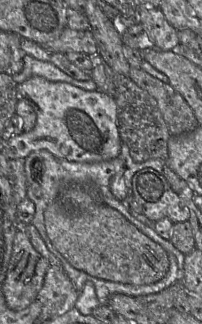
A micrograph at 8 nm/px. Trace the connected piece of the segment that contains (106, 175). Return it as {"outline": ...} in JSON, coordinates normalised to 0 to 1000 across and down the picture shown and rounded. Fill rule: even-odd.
{"outline":[[[604,441],[604,444],[599,444],[599,460],[594,460],[594,469],[589,469],[589,475],[584,475],[584,478],[579,478],[579,481],[574,481],[574,485],[569,485],[569,488],[559,488],[559,491],[550,491],[550,494],[520,494],[520,497],[490,497],[490,500],[381,500],[381,497],[342,497],[342,494],[327,494],[327,491],[312,491],[312,488],[292,488],[292,485],[282,485],[282,481],[272,481],[272,478],[262,478],[262,475],[257,475],[257,472],[248,472],[248,469],[243,469],[243,466],[233,466],[233,463],[178,463],[178,466],[163,466],[163,469],[153,469],[153,472],[149,472],[149,475],[144,475],[144,478],[139,478],[139,481],[134,481],[134,485],[129,485],[129,488],[124,488],[124,491],[119,491],[119,531],[124,531],[124,546],[129,546],[129,596],[134,596],[134,608],[139,608],[139,611],[144,611],[144,614],[149,614],[149,617],[153,617],[153,620],[158,620],[158,623],[163,623],[163,627],[168,627],[168,633],[173,633],[173,657],[168,657],[168,667],[163,667],[163,676],[158,676],[158,694],[168,694],[168,701],[173,701],[173,704],[178,704],[178,707],[183,707],[183,713],[188,713],[188,719],[193,719],[193,722],[198,722],[198,728],[203,728],[203,735],[208,735],[208,738],[213,738],[213,741],[218,741],[218,747],[223,747],[223,753],[228,753],[228,759],[233,759],[233,769],[238,769],[238,772],[243,772],[243,775],[248,775],[248,778],[252,778],[252,781],[257,781],[257,784],[262,784],[262,787],[267,787],[267,790],[272,790],[272,793],[277,793],[277,796],[282,796],[282,799],[287,799],[287,802],[292,802],[292,809],[297,809],[297,818],[302,818],[302,824],[307,824],[307,830],[312,830],[312,836],[317,836],[317,840],[322,840],[322,843],[327,843],[327,849],[332,849],[332,846],[337,846],[337,849],[342,849],[342,852],[351,852],[351,855],[356,855],[356,867],[361,867],[361,870],[366,870],[366,877],[371,877],[371,883],[376,883],[376,889],[381,889],[381,892],[386,892],[386,895],[391,895],[391,898],[396,898],[396,901],[401,901],[401,898],[406,898],[406,892],[411,892],[411,889],[416,889],[416,880],[421,880],[421,873],[426,873],[426,870],[436,870],[436,867],[446,867],[446,861],[441,861],[441,855],[455,855],[455,858],[465,858],[465,861],[480,861],[480,864],[500,864],[500,867],[530,867],[530,864],[510,864],[510,861],[485,861],[485,858],[470,858],[470,855],[460,855],[460,852],[446,852],[446,849],[441,849],[441,846],[431,846],[431,843],[421,843],[421,840],[411,840],[411,836],[401,836],[401,833],[386,833],[386,830],[371,830],[371,827],[366,827],[366,824],[361,824],[361,821],[351,821],[351,815],[347,815],[347,812],[342,812],[342,809],[337,809],[337,806],[332,806],[332,802],[327,802],[327,799],[322,799],[322,796],[317,796],[317,793],[312,793],[312,790],[307,790],[307,787],[302,787],[302,784],[297,784],[297,781],[292,781],[292,778],[287,778],[287,772],[282,772],[282,769],[277,769],[277,765],[272,765],[272,762],[267,762],[267,756],[262,756],[262,753],[257,753],[257,747],[252,747],[252,741],[248,741],[248,738],[243,738],[243,735],[238,735],[238,728],[233,728],[233,719],[228,719],[228,707],[223,707],[223,691],[218,691],[218,654],[223,654],[223,648],[228,648],[228,639],[233,639],[233,636],[238,636],[238,630],[243,630],[243,627],[248,627],[248,623],[257,623],[257,620],[262,620],[262,617],[302,617],[302,620],[307,620],[307,596],[312,596],[312,593],[317,593],[317,586],[332,586],[332,583],[337,583],[337,580],[347,580],[347,577],[356,577],[356,574],[460,574],[460,577],[470,577],[470,580],[475,580],[475,583],[480,583],[480,586],[485,586],[485,593],[490,593],[490,602],[495,602],[495,608],[500,608],[500,620],[505,620],[505,627],[510,627],[510,630],[520,630],[520,633],[535,633],[535,636],[545,636],[545,639],[554,639],[554,642],[564,642],[564,645],[569,645],[569,648],[579,648],[579,651],[589,651],[589,654],[594,654],[594,657],[599,657],[599,660],[604,660],[604,664],[609,664],[609,667],[614,667],[614,670],[619,670],[619,673],[624,673],[624,676],[629,676],[629,679],[634,679],[634,682],[644,682],[644,685],[649,685],[649,688],[653,688],[653,691],[658,691],[658,694],[663,694],[663,698],[668,698],[668,701],[678,701],[678,704],[683,704],[683,707],[688,707],[688,710],[693,710],[693,713],[698,713],[698,716],[703,716],[703,719],[708,719],[708,722],[713,722],[713,725],[723,725],[723,728],[728,728],[728,731],[738,731],[738,735],[743,735],[743,738],[748,738],[748,741],[757,741],[757,744],[762,744],[762,747],[772,747],[772,750],[782,750],[782,753],[787,753],[787,756],[797,756],[797,762],[802,762],[802,765],[807,765],[807,769],[817,769],[817,772],[822,772],[822,775],[827,775],[827,781],[847,781],[847,784],[856,784],[856,787],[861,787],[861,790],[866,790],[866,796],[871,796],[871,802],[876,802],[876,821],[881,821],[881,867],[896,867],[896,870],[901,870],[901,840],[906,840],[906,827],[911,827],[911,799],[916,799],[916,784],[906,784],[906,781],[901,781],[901,778],[896,778],[896,775],[886,775],[886,772],[881,772],[881,769],[876,769],[876,765],[871,765],[871,762],[866,762],[866,759],[861,759],[861,756],[856,756],[856,753],[851,753],[851,750],[847,750],[847,747],[842,747],[842,744],[837,744],[837,741],[822,741],[822,738],[812,738],[812,735],[802,735],[802,731],[797,731],[797,728],[792,728],[792,725],[782,725],[782,722],[777,722],[777,719],[772,719],[772,716],[767,716],[767,713],[762,713],[762,707],[757,707],[757,704],[752,704],[752,701],[743,701],[743,698],[733,698],[733,694],[723,694],[723,691],[713,691],[713,688],[703,688],[703,685],[693,685],[693,682],[688,682],[688,679],[683,679],[683,676],[673,676],[673,673],[668,673],[668,670],[663,670],[663,667],[658,667],[658,664],[653,664],[653,660],[649,660],[649,657],[644,657],[644,654],[639,654],[639,651],[634,651],[634,648],[629,648],[629,645],[624,645],[624,642],[619,642],[619,639],[634,639],[634,642],[639,642],[639,645],[644,645],[644,630],[639,630],[639,623],[644,623],[644,617],[649,617],[649,611],[658,611],[658,590],[653,590],[653,546],[658,546],[658,540],[663,540],[663,537],[668,537],[668,534],[673,534],[673,531],[683,531],[683,528],[688,528],[688,525],[698,525],[698,522],[713,522],[713,519],[728,519],[728,515],[743,515],[743,519],[762,519],[762,522],[767,522],[767,525],[772,525],[772,528],[777,528],[777,531],[787,531],[787,534],[802,534],[802,531],[807,531],[807,522],[812,522],[812,509],[817,509],[817,497],[812,497],[812,494],[792,494],[792,491],[738,491],[738,494],[723,494],[723,497],[713,497],[713,500],[668,500],[668,497],[663,497],[663,494],[658,494],[658,491],[653,491],[653,485],[649,485],[649,478],[644,478],[644,466],[639,466],[639,457],[634,457],[634,451],[629,451],[629,448],[624,448],[624,444],[614,444],[614,441]],[[579,534],[609,534],[609,543],[614,543],[614,552],[619,552],[619,559],[624,559],[624,571],[629,571],[629,605],[624,605],[624,611],[619,611],[619,614],[614,614],[614,617],[599,617],[599,620],[589,620],[589,617],[584,617],[584,614],[574,614],[574,611],[569,611],[569,608],[564,608],[564,605],[559,605],[559,599],[554,599],[554,596],[550,596],[550,590],[545,590],[545,552],[550,552],[550,549],[554,549],[554,546],[559,546],[559,543],[564,543],[564,540],[569,540],[569,537],[579,537]]]}

